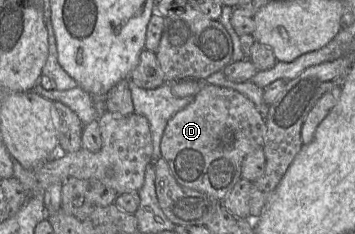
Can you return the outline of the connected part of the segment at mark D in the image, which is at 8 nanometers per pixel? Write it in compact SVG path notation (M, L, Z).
M203 83L203 87L199 93L194 96L193 101L188 106L177 112L168 121L161 140L161 155L168 163L170 171L178 184L202 192L210 197L217 199L218 201L222 201L232 191L235 184L242 178L241 165L243 159L255 149L259 147L263 148L265 133L265 119L262 117L255 104L248 97L231 88Z

